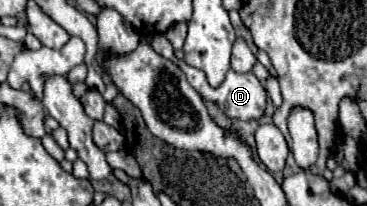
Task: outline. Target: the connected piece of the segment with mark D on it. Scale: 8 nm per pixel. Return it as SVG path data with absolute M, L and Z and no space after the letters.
M155 34L151 45L158 54L176 63L180 70L186 74L190 86L192 86L206 102L214 102L228 118L232 118L232 120L234 120L234 118L238 118L238 120L256 120L256 118L260 118L260 116L264 114L264 110L266 110L266 88L260 84L260 80L258 80L252 72L240 74L240 72L234 72L234 70L230 68L228 74L226 74L226 78L224 78L224 82L222 82L218 88L212 88L212 86L208 84L206 74L204 74L202 70L192 68L192 66L188 66L184 60L174 56L173 47L165 34Z

